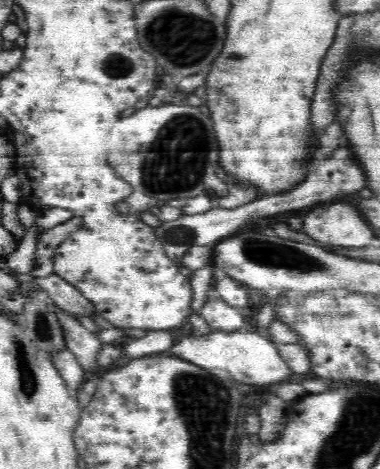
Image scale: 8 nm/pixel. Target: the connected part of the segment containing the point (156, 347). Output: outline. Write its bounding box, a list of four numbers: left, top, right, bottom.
[124,330,176,358]

